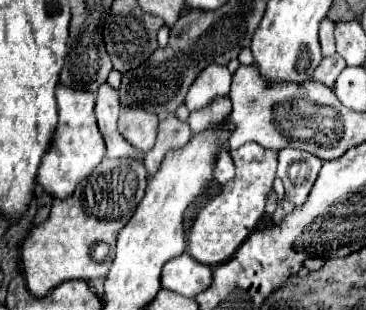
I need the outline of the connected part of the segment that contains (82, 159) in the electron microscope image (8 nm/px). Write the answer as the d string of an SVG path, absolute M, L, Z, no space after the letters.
M57 86L57 108L59 108L59 128L53 140L51 152L43 158L39 166L39 184L59 200L73 196L75 188L101 164L105 158L105 144L103 136L97 128L95 120L95 94L91 92L71 92L69 88Z

